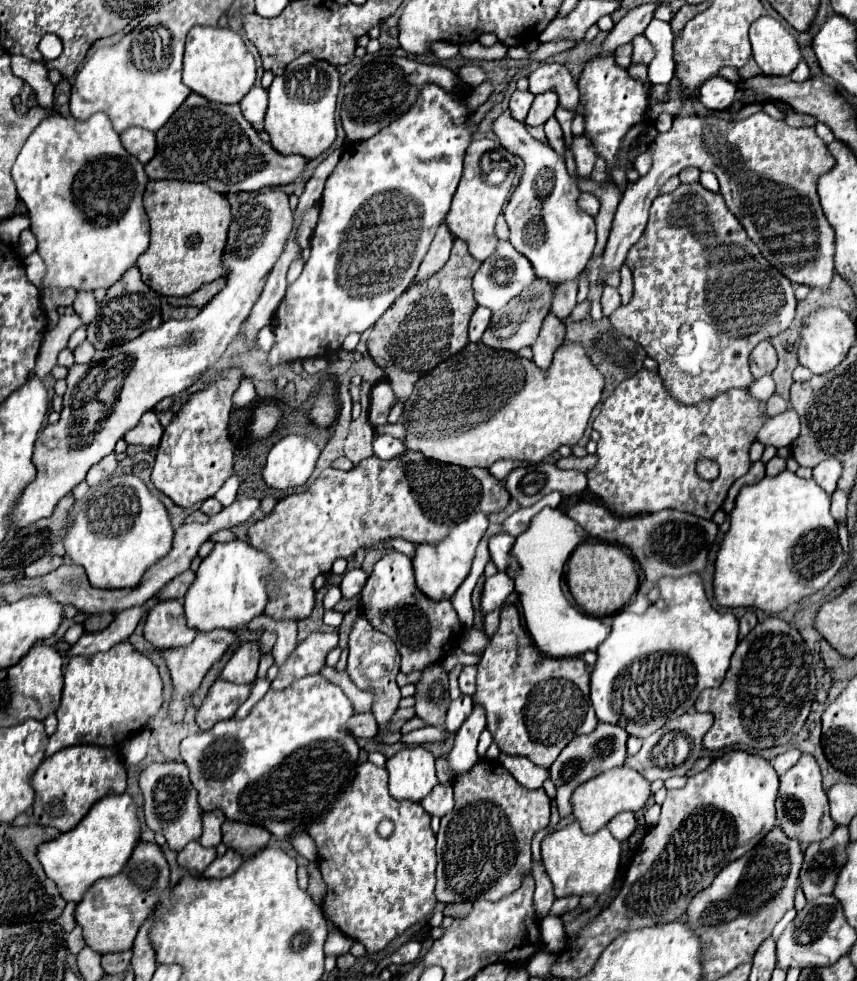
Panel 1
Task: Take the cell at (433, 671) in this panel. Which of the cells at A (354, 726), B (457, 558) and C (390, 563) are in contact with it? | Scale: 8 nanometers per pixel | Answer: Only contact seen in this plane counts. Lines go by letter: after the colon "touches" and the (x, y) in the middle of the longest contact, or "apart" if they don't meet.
A: apart
B: apart
C: touches (431, 663)

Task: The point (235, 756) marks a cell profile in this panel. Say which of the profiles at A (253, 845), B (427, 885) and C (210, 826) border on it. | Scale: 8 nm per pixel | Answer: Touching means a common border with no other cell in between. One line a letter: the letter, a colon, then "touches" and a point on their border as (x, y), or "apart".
A: touches (252, 823)
B: touches (334, 799)
C: touches (217, 809)

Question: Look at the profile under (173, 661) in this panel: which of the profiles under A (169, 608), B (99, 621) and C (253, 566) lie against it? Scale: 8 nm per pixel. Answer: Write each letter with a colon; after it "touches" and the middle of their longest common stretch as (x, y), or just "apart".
A: touches (180, 646)
B: apart
C: touches (216, 629)

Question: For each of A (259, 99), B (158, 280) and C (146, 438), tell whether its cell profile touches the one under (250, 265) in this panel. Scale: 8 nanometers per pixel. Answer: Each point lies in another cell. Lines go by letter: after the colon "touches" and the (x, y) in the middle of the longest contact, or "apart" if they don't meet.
A: apart
B: touches (224, 250)
C: touches (137, 422)

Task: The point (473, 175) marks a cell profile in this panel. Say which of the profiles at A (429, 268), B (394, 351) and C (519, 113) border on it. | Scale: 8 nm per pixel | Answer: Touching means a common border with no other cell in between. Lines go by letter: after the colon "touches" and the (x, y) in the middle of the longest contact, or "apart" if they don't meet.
A: touches (449, 230)
B: touches (467, 249)
C: apart

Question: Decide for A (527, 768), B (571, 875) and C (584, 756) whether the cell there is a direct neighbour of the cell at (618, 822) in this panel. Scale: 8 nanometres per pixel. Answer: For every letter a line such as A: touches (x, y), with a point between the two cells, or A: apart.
A: apart
B: touches (613, 835)
C: apart

